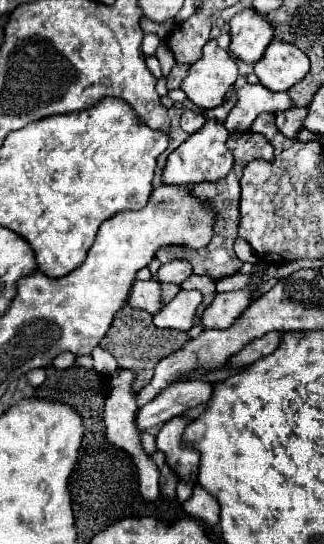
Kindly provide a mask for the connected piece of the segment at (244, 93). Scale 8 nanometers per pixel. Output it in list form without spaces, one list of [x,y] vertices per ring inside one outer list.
[[[245,83],[239,91],[237,91],[237,103],[235,107],[229,111],[229,115],[225,117],[223,125],[229,133],[233,131],[249,131],[256,117],[269,111],[269,113],[279,113],[279,111],[287,111],[295,107],[293,99],[287,93],[275,93],[269,91],[263,85],[251,85]]]

